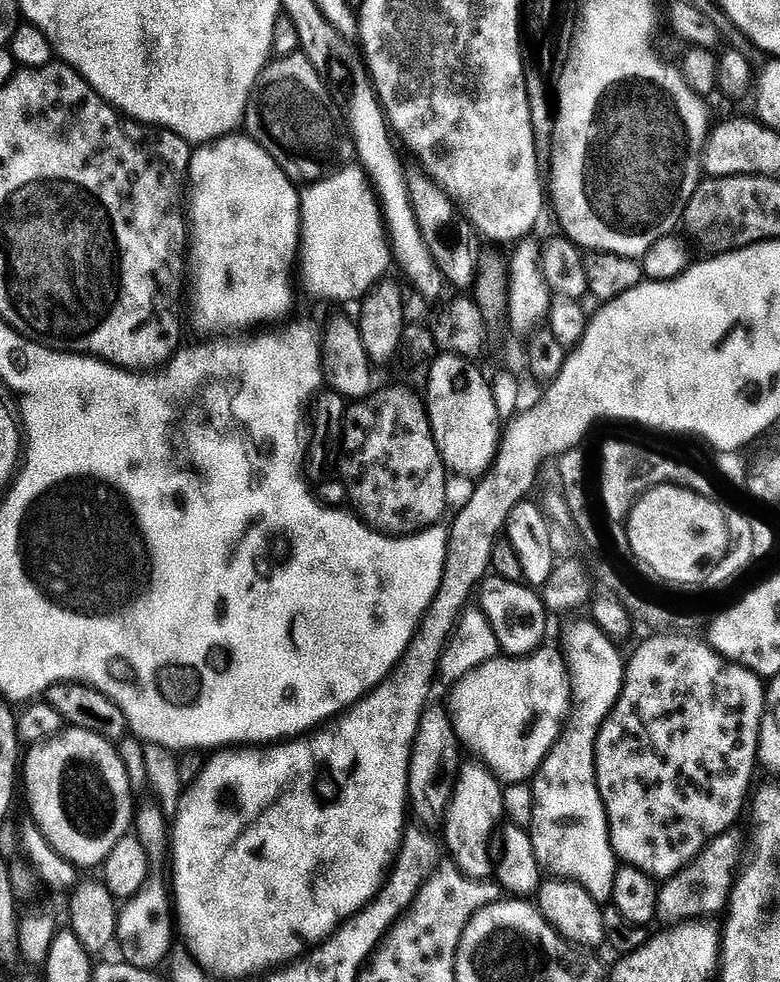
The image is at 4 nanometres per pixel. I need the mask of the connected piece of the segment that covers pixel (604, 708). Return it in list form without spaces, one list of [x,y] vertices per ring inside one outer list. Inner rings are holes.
[[[585,618],[572,624],[564,632],[563,651],[572,681],[572,707],[566,727],[559,740],[542,762],[531,781],[533,792],[533,822],[530,827],[533,850],[537,862],[545,873],[556,878],[574,880],[581,884],[595,900],[611,901],[618,857],[612,849],[608,833],[608,815],[596,781],[596,739],[606,718],[612,715],[618,698],[624,689],[625,657],[621,649],[612,644],[610,638],[591,619]]]

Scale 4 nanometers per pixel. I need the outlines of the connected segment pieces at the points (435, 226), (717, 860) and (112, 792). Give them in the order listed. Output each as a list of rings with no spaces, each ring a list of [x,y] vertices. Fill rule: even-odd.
[[[409,175],[408,189],[418,218],[418,226],[422,230],[422,236],[426,238],[426,246],[430,246],[430,254],[434,254],[438,270],[451,287],[453,284],[456,288],[471,289],[477,283],[476,271],[480,268],[480,248],[476,245],[478,236],[472,225],[464,219],[460,209],[448,195],[427,176]]]
[[[729,830],[713,838],[683,870],[659,885],[658,916],[661,921],[664,919],[668,923],[665,925],[679,926],[685,922],[697,921],[699,918],[712,918],[708,916],[716,916],[719,912],[721,915],[727,909],[732,899],[732,886],[735,883],[738,875],[737,870],[741,863],[738,840],[734,833],[735,831]]]
[[[69,727],[43,744],[31,745],[22,760],[22,796],[23,792],[28,818],[35,822],[46,842],[59,856],[66,858],[78,870],[99,869],[122,837],[133,831],[134,789],[128,780],[126,766],[122,766],[117,745],[113,741],[103,740],[90,730]],[[72,819],[80,820],[81,826],[85,828],[84,833],[72,824]]]

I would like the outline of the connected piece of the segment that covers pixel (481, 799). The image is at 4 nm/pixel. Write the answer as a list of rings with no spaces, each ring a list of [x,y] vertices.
[[[483,762],[464,764],[460,777],[455,777],[452,799],[448,811],[442,817],[444,824],[444,844],[452,855],[451,863],[465,876],[473,879],[487,879],[494,872],[494,852],[492,856],[492,835],[501,827],[500,819],[505,819],[503,804],[504,788],[491,768]]]

